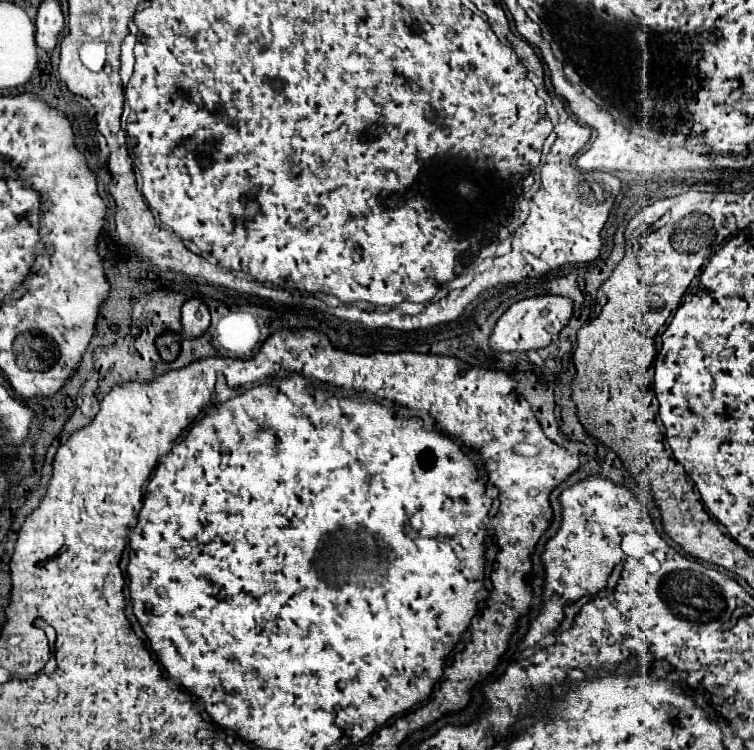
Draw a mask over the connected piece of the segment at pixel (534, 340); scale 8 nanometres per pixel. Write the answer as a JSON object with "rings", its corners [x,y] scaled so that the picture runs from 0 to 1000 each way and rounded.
{"rings":[[[714,393],[682,404],[663,425],[650,449],[650,460],[658,468],[703,468],[724,463],[751,436],[761,417],[761,401],[745,393]]]}

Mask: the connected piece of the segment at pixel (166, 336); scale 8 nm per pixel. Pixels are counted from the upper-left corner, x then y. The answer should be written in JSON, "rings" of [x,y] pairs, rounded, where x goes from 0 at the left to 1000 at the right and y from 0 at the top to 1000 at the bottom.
{"rings":[[[218,441],[210,452],[207,452],[207,465],[212,471],[212,476],[218,481],[231,481],[239,471],[239,447],[231,441]]]}

